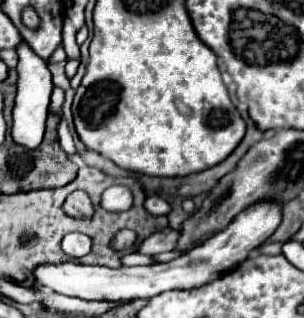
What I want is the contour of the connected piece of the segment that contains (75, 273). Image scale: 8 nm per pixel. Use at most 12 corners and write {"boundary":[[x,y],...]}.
{"boundary":[[243,210],[199,248],[151,266],[39,264],[37,288],[81,300],[191,290],[237,268],[279,226]]}

